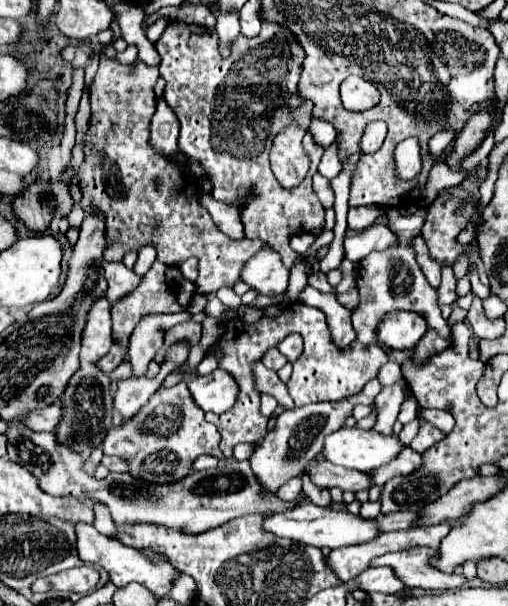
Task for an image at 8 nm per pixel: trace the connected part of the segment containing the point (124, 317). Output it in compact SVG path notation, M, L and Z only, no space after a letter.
M155 261L155 265L151 265L151 269L143 275L143 281L139 283L139 289L135 289L135 293L127 293L127 297L121 297L113 305L113 309L111 309L111 313L113 313L113 343L117 343L121 349L127 351L129 337L131 337L135 325L145 315L151 315L151 313L179 313L179 311L187 309L189 301L195 295L195 285L181 275L181 293L177 293L167 281L169 269L171 269L169 265L163 265L161 261Z

